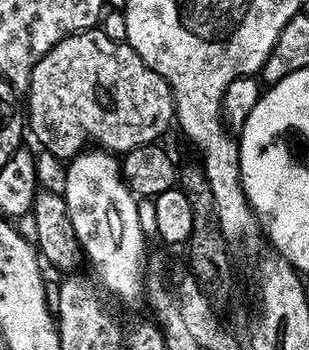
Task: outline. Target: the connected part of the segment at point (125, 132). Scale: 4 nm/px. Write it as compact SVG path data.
M100 30L80 31L58 41L58 45L54 45L32 70L26 92L26 123L30 135L32 131L33 137L41 143L39 146L61 161L70 161L89 145L113 153L138 149L157 142L161 138L159 135L174 123L172 90L168 82L154 73L127 41L111 39Z

